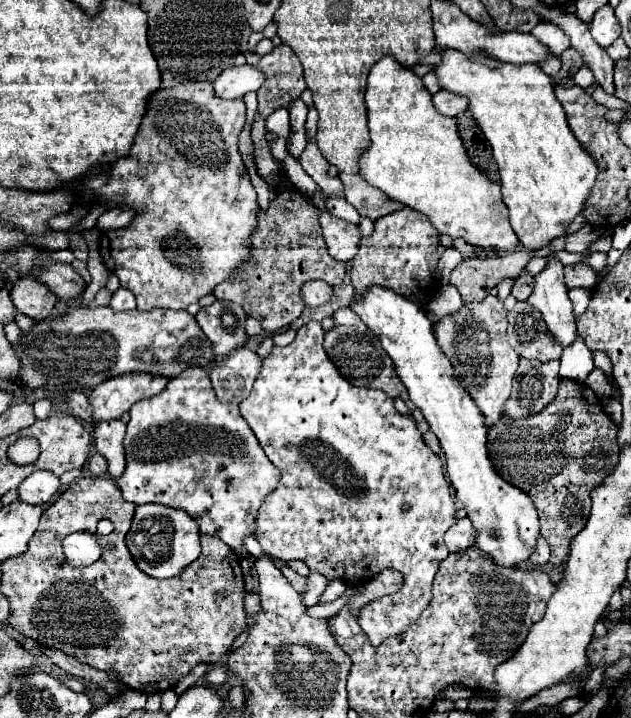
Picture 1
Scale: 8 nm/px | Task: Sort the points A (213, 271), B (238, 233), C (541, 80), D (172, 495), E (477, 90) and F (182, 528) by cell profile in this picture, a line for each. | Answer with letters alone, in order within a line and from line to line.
A B
C E
D
F

